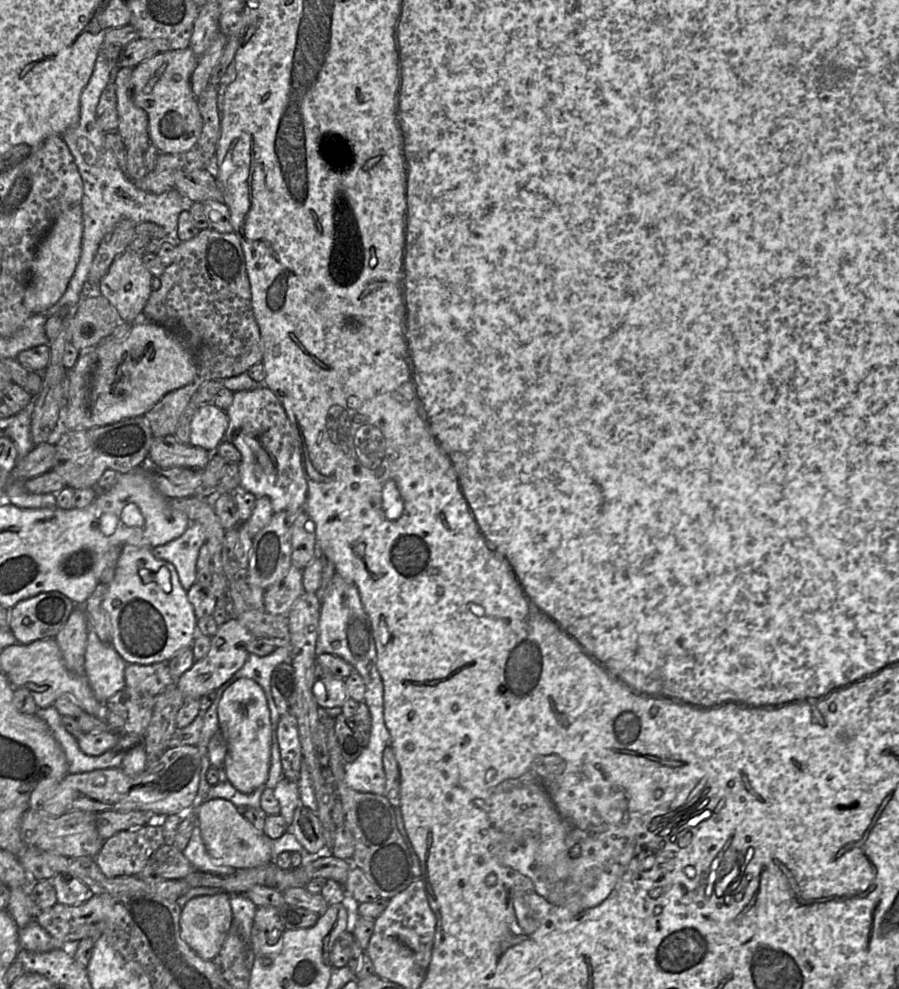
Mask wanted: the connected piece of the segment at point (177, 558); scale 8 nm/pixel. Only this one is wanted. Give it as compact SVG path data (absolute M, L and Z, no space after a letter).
M191 522L180 537L151 551L156 558L175 566L180 582L187 591L196 582L199 550L205 542L203 526L198 522Z

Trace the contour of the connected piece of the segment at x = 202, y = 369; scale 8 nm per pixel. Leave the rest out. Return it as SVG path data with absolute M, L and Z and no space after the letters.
M207 228L200 230L191 240L177 244L175 260L165 267L159 279L160 287L152 290L142 318L160 324L180 336L194 356L197 373L191 383L166 394L144 414L154 437L174 435L183 410L203 383L240 375L261 362L263 356L260 330L251 305L245 256L234 232L220 233Z

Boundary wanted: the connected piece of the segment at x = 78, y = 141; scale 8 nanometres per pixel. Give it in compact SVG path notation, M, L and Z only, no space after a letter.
M99 51L95 67L88 84L83 89L80 96L80 119L76 127L67 130L61 137L67 144L79 173L83 180L83 196L81 200L83 213L83 234L81 255L76 266L75 272L66 288L61 299L46 311L46 316L51 317L58 314L61 310L67 311L67 316L71 317L75 312L78 303L83 298L83 288L90 273L90 268L94 256L103 241L104 237L111 232L114 227L123 219L131 219L136 224L150 222L162 226L167 232L167 242L174 242L177 239L178 218L181 212L189 211L194 203L187 197L182 196L175 189L164 192L162 194L152 194L137 188L133 182L120 169L117 159L112 149L106 144L106 134L97 124L96 108L99 103L100 96L110 82L110 70L104 55Z

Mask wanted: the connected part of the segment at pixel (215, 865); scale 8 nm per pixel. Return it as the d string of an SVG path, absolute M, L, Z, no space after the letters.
M198 825L192 831L189 842L182 852L185 858L201 872L220 876L231 875L236 869L215 861L207 852Z

